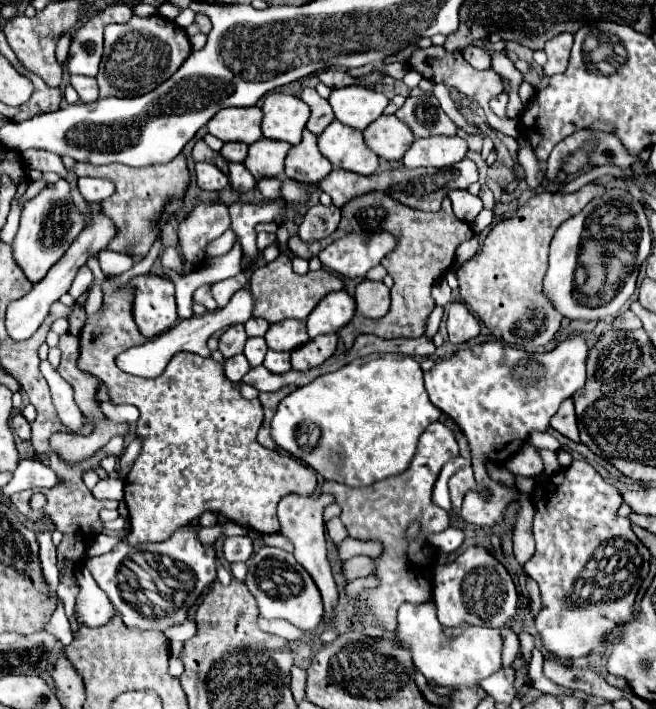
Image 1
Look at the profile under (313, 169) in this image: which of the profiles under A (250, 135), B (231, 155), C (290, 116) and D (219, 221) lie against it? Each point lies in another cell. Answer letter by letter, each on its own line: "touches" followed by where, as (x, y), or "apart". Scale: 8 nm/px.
A: apart
B: apart
C: touches (301, 138)
D: apart

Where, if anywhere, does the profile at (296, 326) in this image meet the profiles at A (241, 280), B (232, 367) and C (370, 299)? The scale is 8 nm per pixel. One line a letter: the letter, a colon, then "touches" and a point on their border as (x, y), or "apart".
A: apart
B: apart
C: apart

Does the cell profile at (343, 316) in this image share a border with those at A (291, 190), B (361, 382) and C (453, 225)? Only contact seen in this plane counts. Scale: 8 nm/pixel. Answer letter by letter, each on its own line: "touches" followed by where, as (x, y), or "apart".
A: apart
B: apart
C: touches (347, 323)

